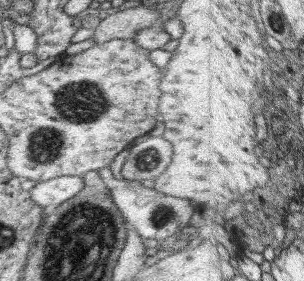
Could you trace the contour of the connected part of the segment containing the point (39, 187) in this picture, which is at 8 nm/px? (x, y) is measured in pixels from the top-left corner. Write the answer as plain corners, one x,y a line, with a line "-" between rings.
60,176
36,183
27,191
30,200
39,207
57,206
75,197
84,187
84,180
74,176

